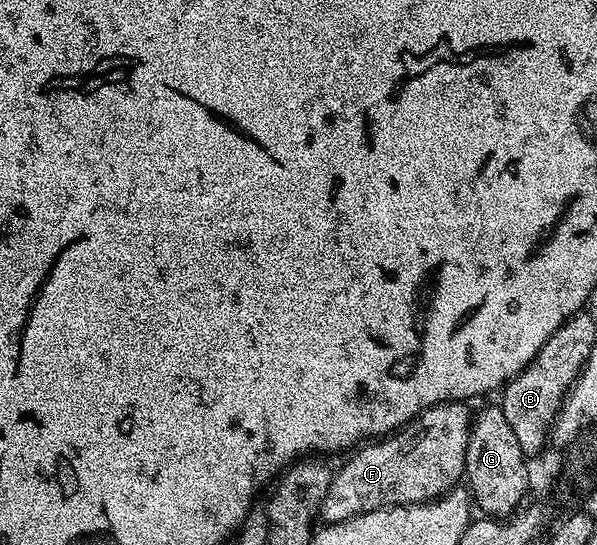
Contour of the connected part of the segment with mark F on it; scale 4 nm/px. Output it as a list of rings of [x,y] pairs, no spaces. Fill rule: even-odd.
[[[440,401],[438,405],[430,405],[430,407],[423,410],[418,417],[413,418],[412,421],[408,421],[402,429],[397,429],[394,433],[389,433],[382,439],[371,439],[366,443],[360,444],[358,448],[348,456],[352,457],[349,458],[340,469],[338,466],[338,468],[334,470],[331,478],[331,486],[323,500],[323,508],[321,510],[322,520],[327,523],[347,521],[351,517],[356,517],[369,511],[377,511],[388,505],[419,505],[422,501],[433,501],[437,497],[442,497],[443,494],[449,492],[449,490],[456,488],[456,486],[464,480],[467,467],[467,445],[470,443],[471,423],[473,420],[472,410],[467,410],[467,407],[468,406],[461,401]]]

